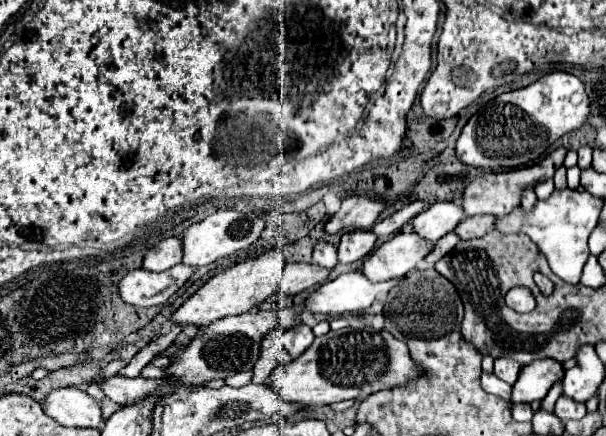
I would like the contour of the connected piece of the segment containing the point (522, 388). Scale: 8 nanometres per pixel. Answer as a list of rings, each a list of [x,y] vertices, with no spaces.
[[[537,360],[521,368],[517,382],[513,384],[511,402],[535,402],[543,400],[549,388],[563,376],[563,366],[557,360]]]

